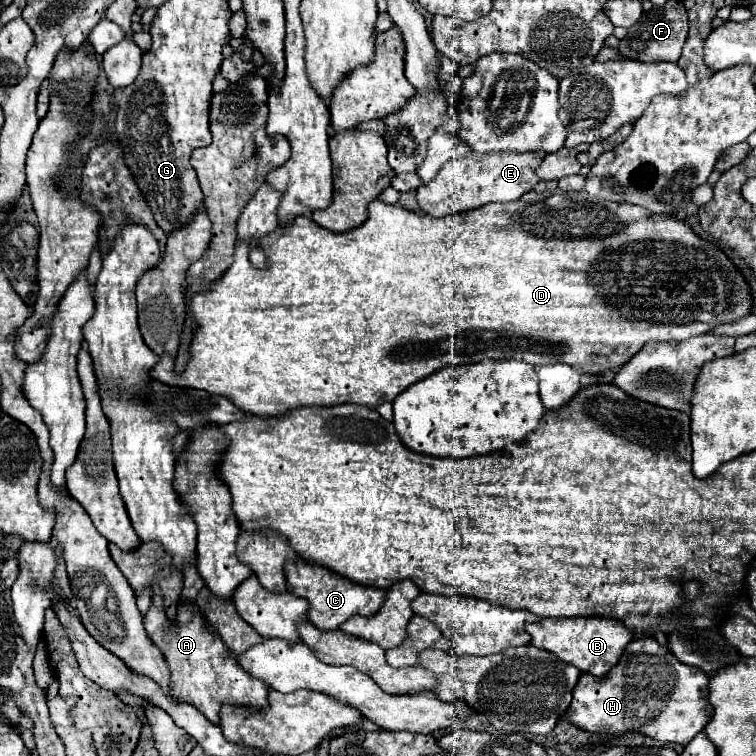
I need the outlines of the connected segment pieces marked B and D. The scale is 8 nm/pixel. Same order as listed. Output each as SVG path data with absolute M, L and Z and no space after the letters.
M540 619L535 623L527 622L525 631L532 637L530 645L554 653L564 663L578 667L594 677L606 675L614 663L618 663L624 647L632 641L632 631L616 619Z
M528 191L512 203L490 203L486 207L442 219L430 217L426 213L406 211L396 205L386 205L380 199L372 201L368 209L368 221L362 227L342 235L330 233L306 217L298 217L288 227L278 227L272 235L266 235L260 241L260 247L268 255L270 269L252 267L248 259L248 243L238 241L232 267L218 283L214 283L206 295L198 293L190 301L190 315L198 321L198 331L194 331L194 339L190 343L190 361L186 371L176 375L174 359L170 355L162 355L150 373L152 379L172 387L194 387L210 391L212 395L222 395L242 411L260 417L280 417L298 407L330 407L342 403L376 407L386 401L392 403L404 389L444 367L470 365L484 359L516 359L538 367L566 363L580 373L604 373L608 369L622 367L650 339L684 341L694 335L708 333L718 325L744 319L752 313L754 307L752 289L742 271L722 249L718 251L712 241L698 237L688 223L670 215L654 215L652 211L632 203L610 203L588 195L586 191Z

